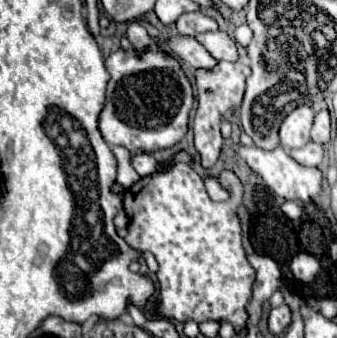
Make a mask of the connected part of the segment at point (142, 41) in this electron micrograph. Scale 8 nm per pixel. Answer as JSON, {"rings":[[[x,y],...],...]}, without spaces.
{"rings":[[[130,21],[126,27],[126,37],[132,43],[134,51],[146,51],[148,47],[152,47],[156,43],[154,37],[148,35],[148,31],[138,23],[138,21]]]}

